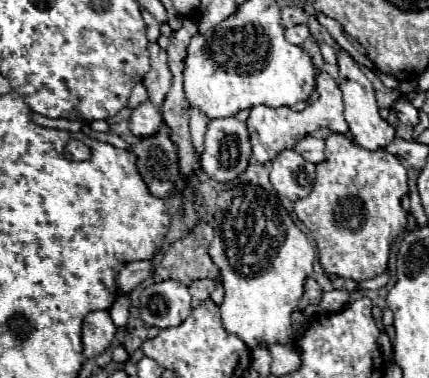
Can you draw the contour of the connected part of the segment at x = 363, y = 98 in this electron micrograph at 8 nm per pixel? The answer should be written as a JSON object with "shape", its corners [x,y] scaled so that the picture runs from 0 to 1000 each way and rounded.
{"shape":[[[795,124],[781,130],[781,146],[786,146],[786,172],[790,172],[790,230],[800,241],[800,262],[804,262],[804,315],[814,325],[814,357],[846,389],[846,394],[860,394],[860,399],[879,399],[879,394],[893,394],[902,378],[916,373],[921,362],[921,341],[893,320],[883,310],[883,283],[874,272],[874,241],[869,241],[869,225],[865,214],[851,204],[841,172]]]}

